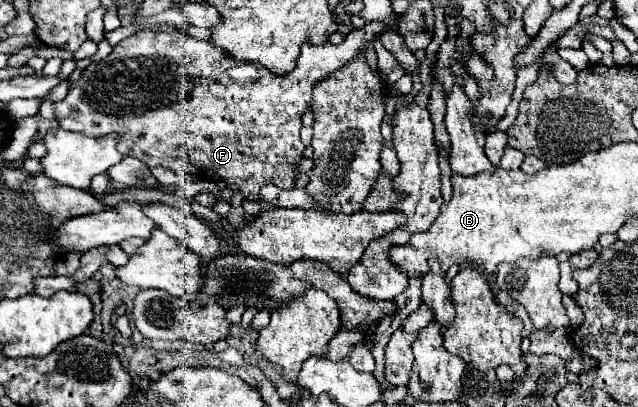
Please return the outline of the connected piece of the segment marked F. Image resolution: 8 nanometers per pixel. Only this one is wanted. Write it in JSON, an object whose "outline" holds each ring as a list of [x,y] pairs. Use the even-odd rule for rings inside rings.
{"outline":[[[368,23],[362,29],[352,29],[340,45],[312,45],[306,41],[302,43],[298,65],[284,77],[272,75],[262,65],[236,61],[208,41],[198,41],[180,31],[138,31],[136,35],[122,39],[106,59],[92,61],[82,71],[66,99],[54,103],[56,121],[62,129],[86,133],[90,137],[116,133],[118,151],[122,155],[136,157],[148,167],[162,165],[176,173],[190,173],[198,179],[224,181],[230,189],[238,189],[246,199],[258,201],[258,191],[264,185],[276,185],[280,189],[294,187],[298,171],[292,163],[300,161],[304,151],[304,143],[300,141],[300,117],[308,111],[312,101],[314,81],[322,81],[326,75],[354,59],[364,49],[364,43],[380,37],[384,29],[382,23]]]}

